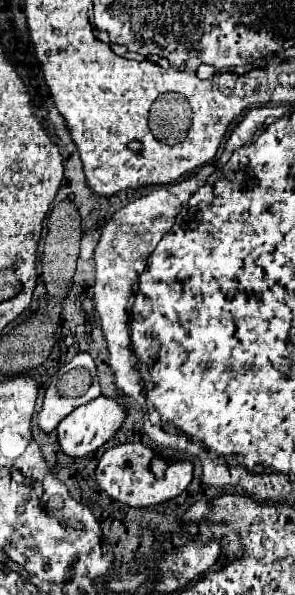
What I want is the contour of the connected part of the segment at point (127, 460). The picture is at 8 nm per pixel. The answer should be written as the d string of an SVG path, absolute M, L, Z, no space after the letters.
M141 442L113 446L101 456L101 460L97 464L97 470L95 470L95 478L97 478L99 486L111 498L115 498L115 500L119 500L123 504L137 506L137 508L161 504L165 500L171 500L171 498L179 496L189 486L189 482L193 478L193 464L189 460L179 460L179 462L167 466L163 478L157 478L151 472L153 456L155 456L155 452L149 446L141 444Z

